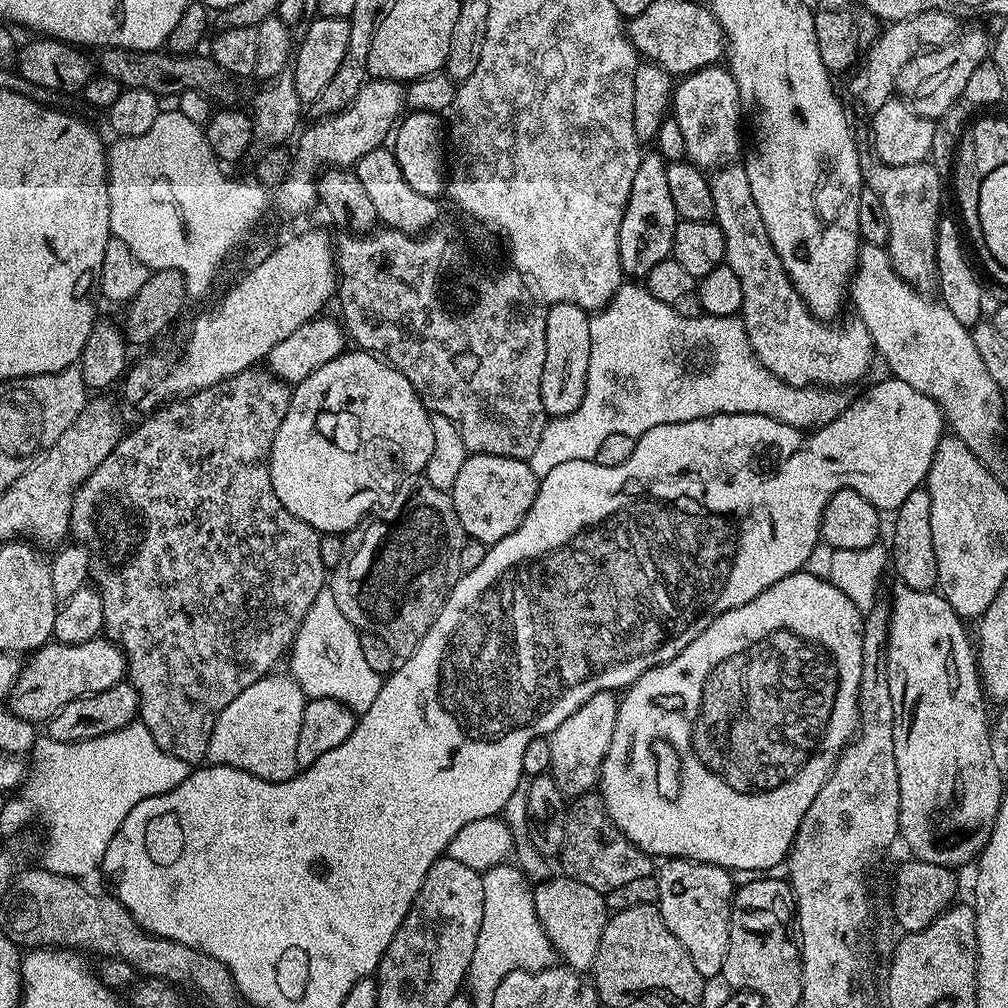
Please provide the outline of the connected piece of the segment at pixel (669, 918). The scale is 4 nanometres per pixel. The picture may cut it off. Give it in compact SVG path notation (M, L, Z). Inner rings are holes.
M672 858L661 864L664 865L658 868L658 907L662 922L666 922L670 934L682 942L698 974L706 978L719 977L730 946L733 873L716 864L703 864L701 860Z

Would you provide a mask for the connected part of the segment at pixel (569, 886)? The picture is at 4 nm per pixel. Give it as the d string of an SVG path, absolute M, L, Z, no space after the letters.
M565 876L537 883L533 887L532 897L540 925L561 959L577 972L593 969L602 931L605 930L610 915L607 897L592 886Z

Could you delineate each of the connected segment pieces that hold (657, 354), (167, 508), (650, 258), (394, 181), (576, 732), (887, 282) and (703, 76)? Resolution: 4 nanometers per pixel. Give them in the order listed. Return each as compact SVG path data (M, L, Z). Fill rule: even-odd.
M625 282L616 291L611 302L606 307L601 308L590 319L590 370L586 374L586 394L582 398L582 406L578 406L578 410L569 416L557 416L549 419L548 424L542 430L542 438L539 440L534 454L529 458L528 464L534 470L534 474L538 472L550 474L548 468L552 469L552 464L562 466L562 462L570 462L571 460L594 460L595 454L598 453L598 446L602 445L602 442L610 434L628 434L639 438L646 430L654 430L654 426L666 426L674 422L690 422L691 420L717 416L718 414L734 414L735 412L738 414L762 414L774 418L779 424L785 424L791 428L801 430L825 428L846 407L846 400L843 400L840 396L843 395L839 391L827 388L817 388L815 386L811 388L795 388L786 382L782 382L774 374L770 374L770 370L766 370L762 366L760 359L754 354L754 350L750 346L750 338L746 334L746 326L739 315L712 316L703 314L696 318L682 318L681 315L676 313L673 305L654 298L643 283Z
M249 370L231 376L228 380L202 389L201 392L193 392L190 396L177 399L164 406L169 408L164 408L157 416L150 417L141 428L136 428L133 432L131 429L126 444L132 448L144 445L143 450L138 452L119 448L113 451L111 457L104 460L98 468L94 477L94 482L102 489L101 492L88 492L84 496L85 520L82 540L88 553L92 555L90 580L96 591L101 593L107 639L117 644L127 659L126 680L134 686L140 699L139 723L148 727L152 737L162 746L162 750L176 753L190 766L199 765L207 757L210 734L214 730L218 714L222 714L222 710L226 710L226 706L230 706L230 702L234 702L234 698L238 698L238 694L242 694L246 686L254 686L254 682L258 682L275 669L272 667L283 656L285 659L314 598L318 598L318 594L326 586L326 569L322 566L322 557L318 554L321 533L294 518L294 514L290 514L290 510L286 510L286 506L278 502L278 494L274 494L274 482L268 469L274 434L278 434L278 426L282 426L282 418L286 418L286 410L292 401L292 388L277 376L273 376L271 371L260 371ZM108 584L114 584L115 594L107 593Z
M648 151L641 155L638 162L638 171L634 173L634 186L630 186L630 198L626 202L626 210L620 227L620 237L618 238L622 270L625 277L628 278L647 278L650 270L654 270L654 266L658 266L660 262L671 257L674 230L678 223L674 198L670 198L670 182L666 182L668 164L659 151Z
M391 147L375 148L354 165L358 182L362 182L370 202L374 202L379 223L381 225L397 228L400 232L423 234L433 227L432 224L440 216L440 200L431 196L420 196L414 186L402 178L402 170L396 161L396 153Z
M599 692L589 698L578 711L570 714L570 718L566 718L566 722L562 722L562 726L558 726L558 730L552 732L548 740L550 758L552 759L550 774L554 778L554 782L558 782L558 790L562 790L565 797L575 798L583 796L591 793L597 787L600 778L600 767L606 758L606 750L610 746L610 738L614 738L614 722L616 721L617 707L618 700L613 693Z
M864 244L860 250L860 257L856 259L856 270L852 273L850 281L850 293L852 292L852 304L856 307L855 315L866 326L866 330L872 335L872 342L875 351L882 359L888 363L888 368L895 379L906 382L906 386L914 386L914 390L918 390L918 394L926 394L934 401L940 411L944 414L944 419L950 425L951 431L969 448L976 456L985 462L992 462L996 452L992 447L996 444L996 435L1000 432L1000 423L1004 420L1004 396L1005 393L996 385L994 378L990 378L990 374L986 374L986 366L982 362L982 357L978 354L978 346L974 346L972 334L969 325L958 322L958 318L954 318L954 314L950 314L950 310L946 310L946 306L937 302L931 295L923 292L917 292L915 287L909 281L903 280L894 270L892 259L888 257L888 248L878 244Z
M713 66L711 68L700 68L696 72L689 72L675 85L671 115L678 122L682 130L682 139L686 141L686 157L691 163L701 170L708 168L719 169L721 166L728 166L740 152L740 91L734 82L732 73L724 66Z

